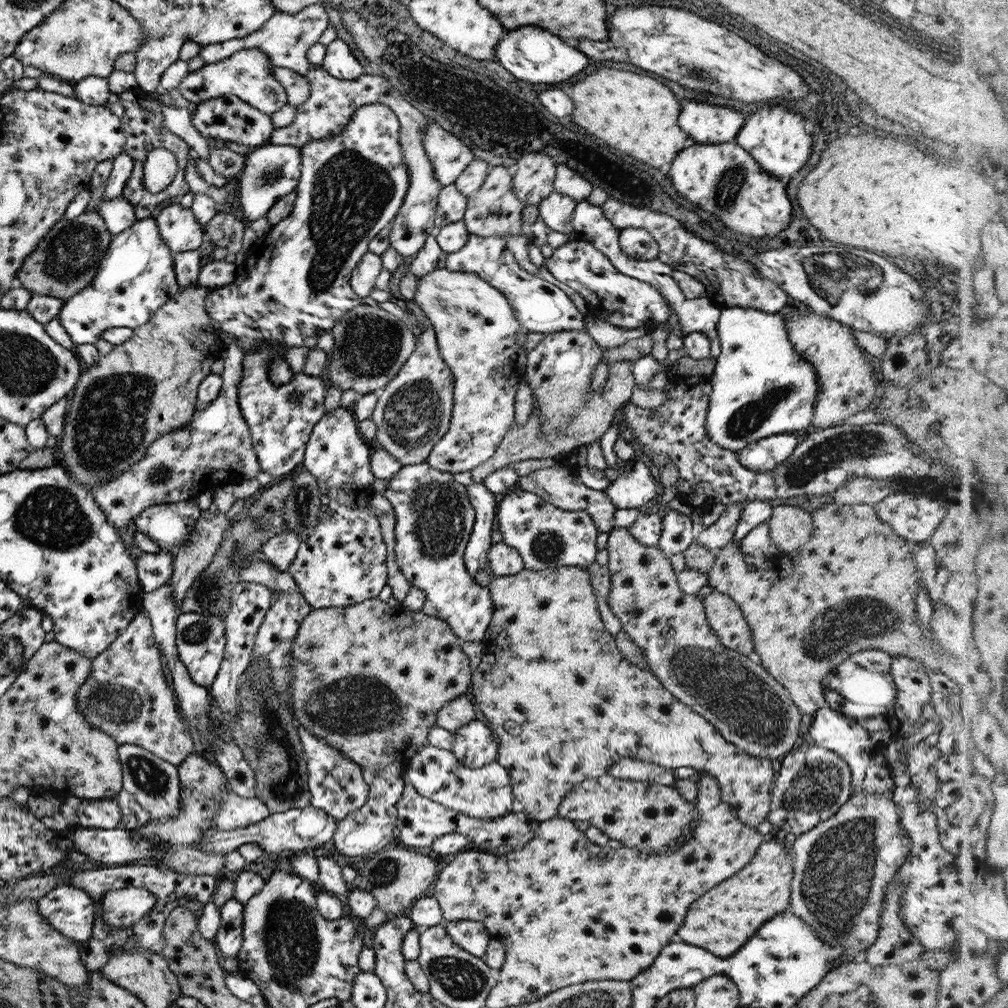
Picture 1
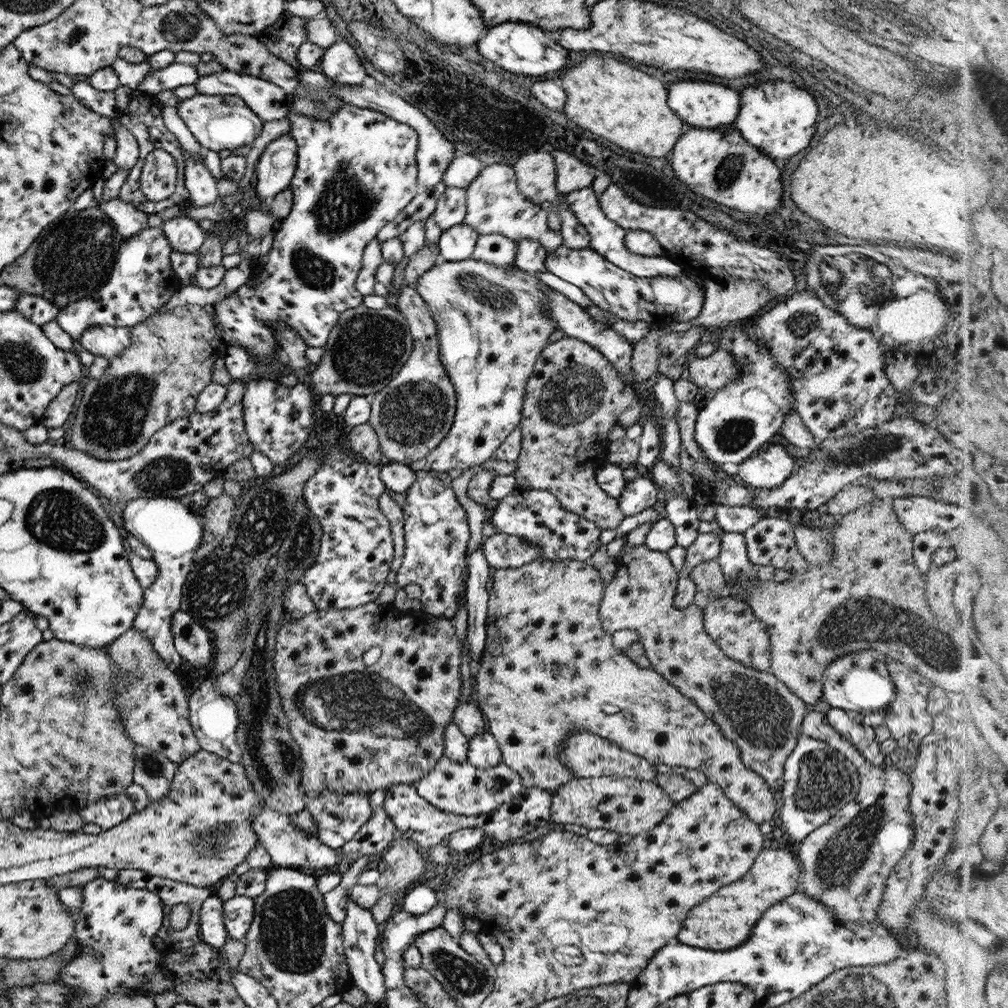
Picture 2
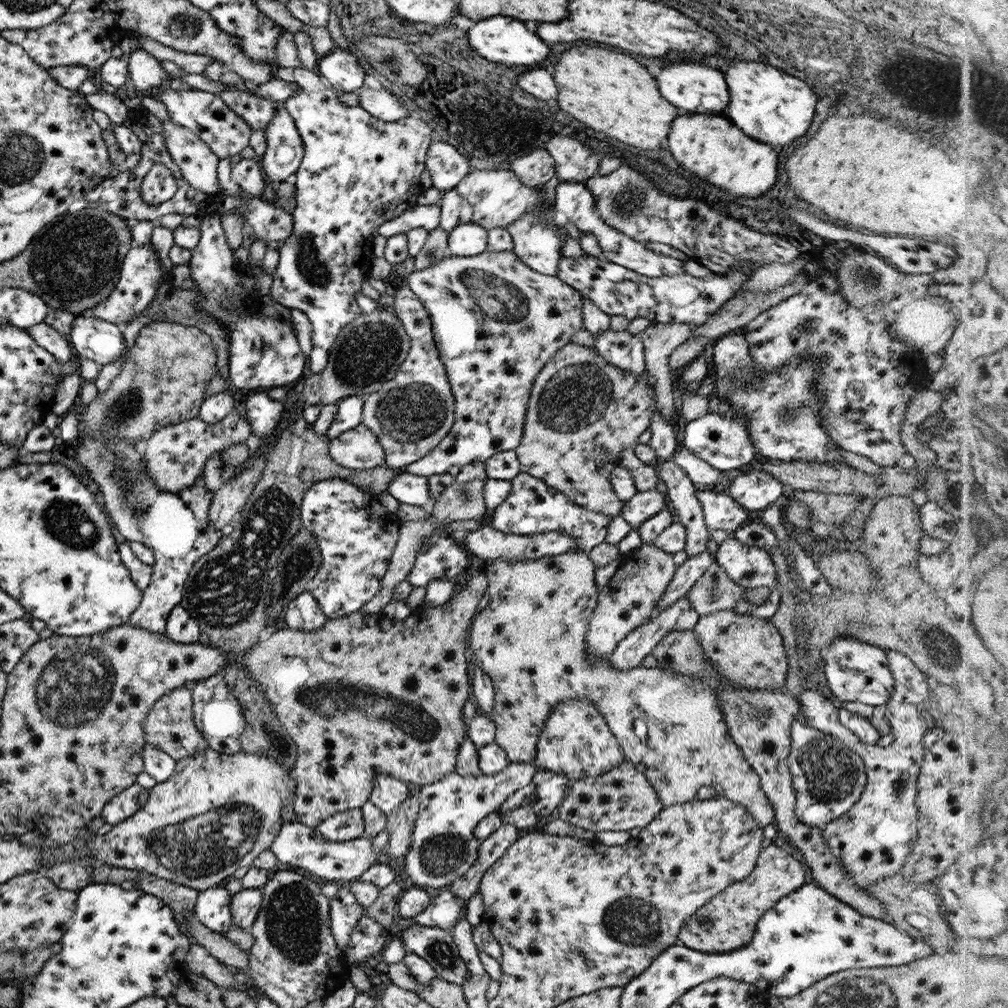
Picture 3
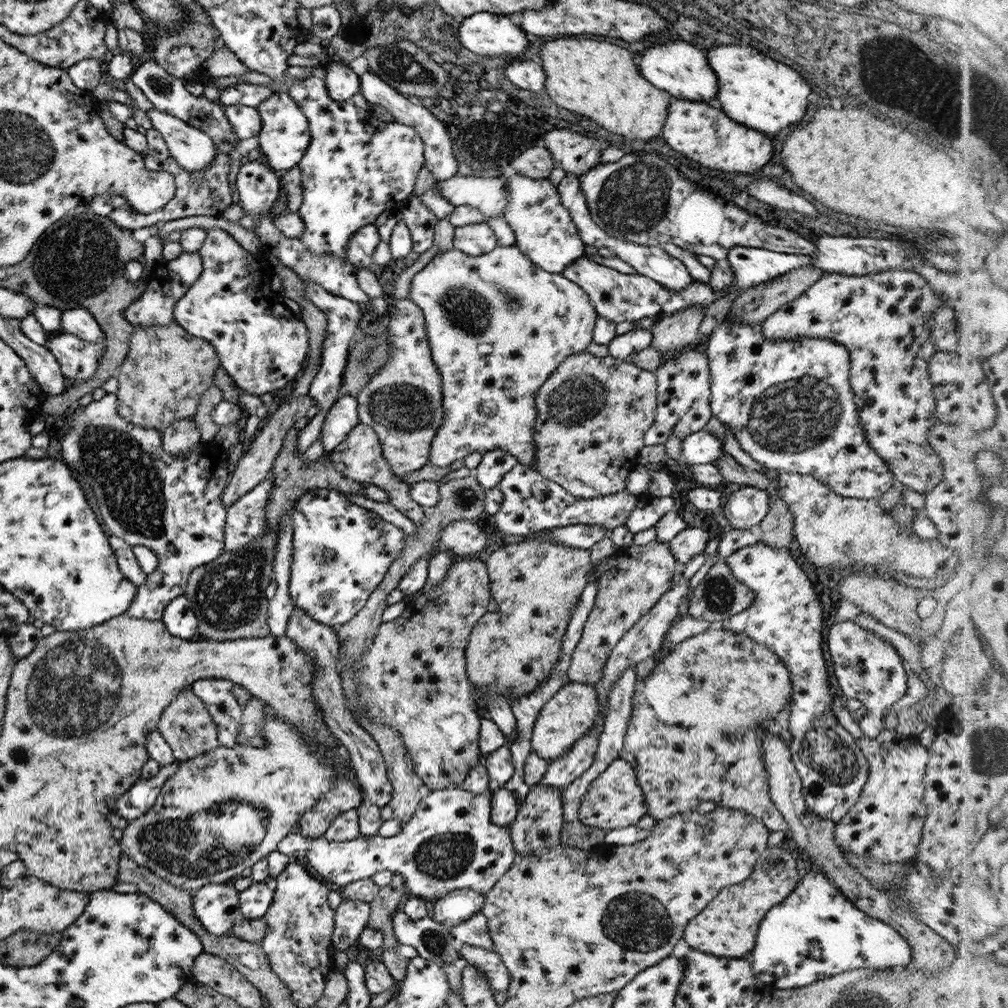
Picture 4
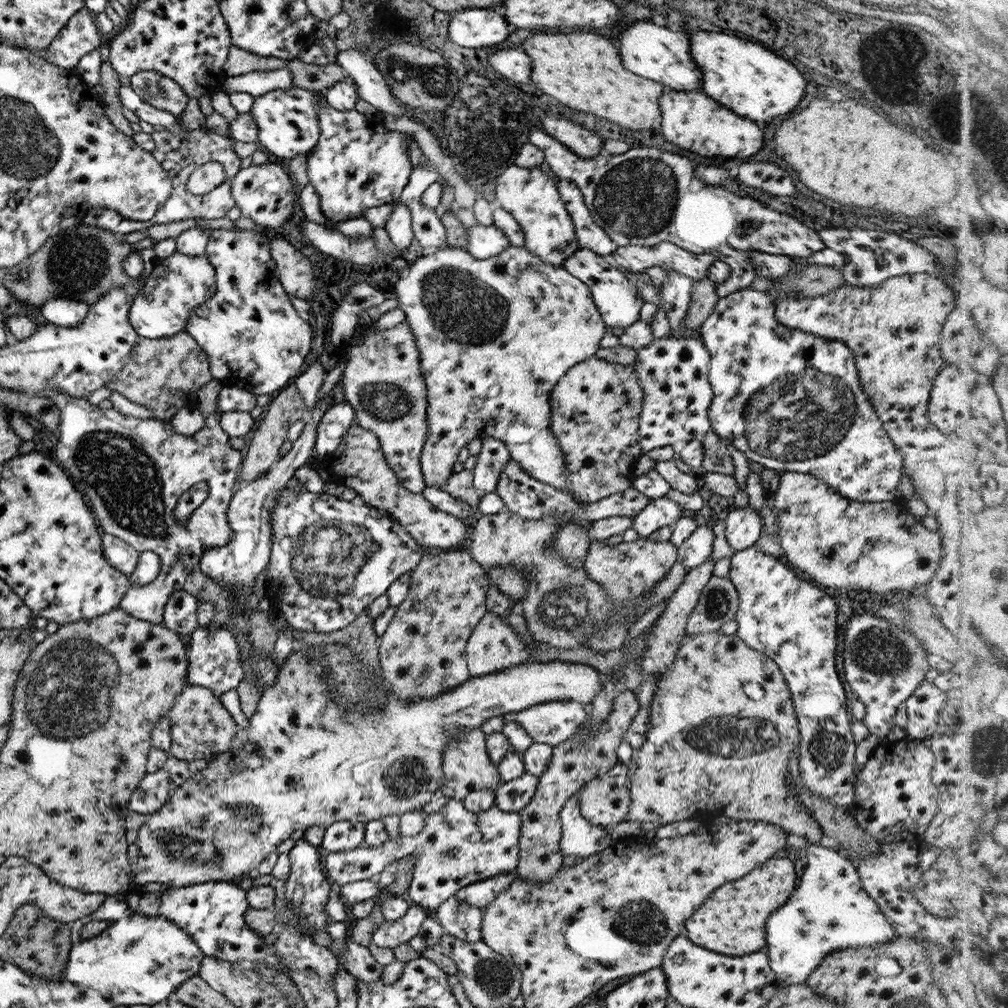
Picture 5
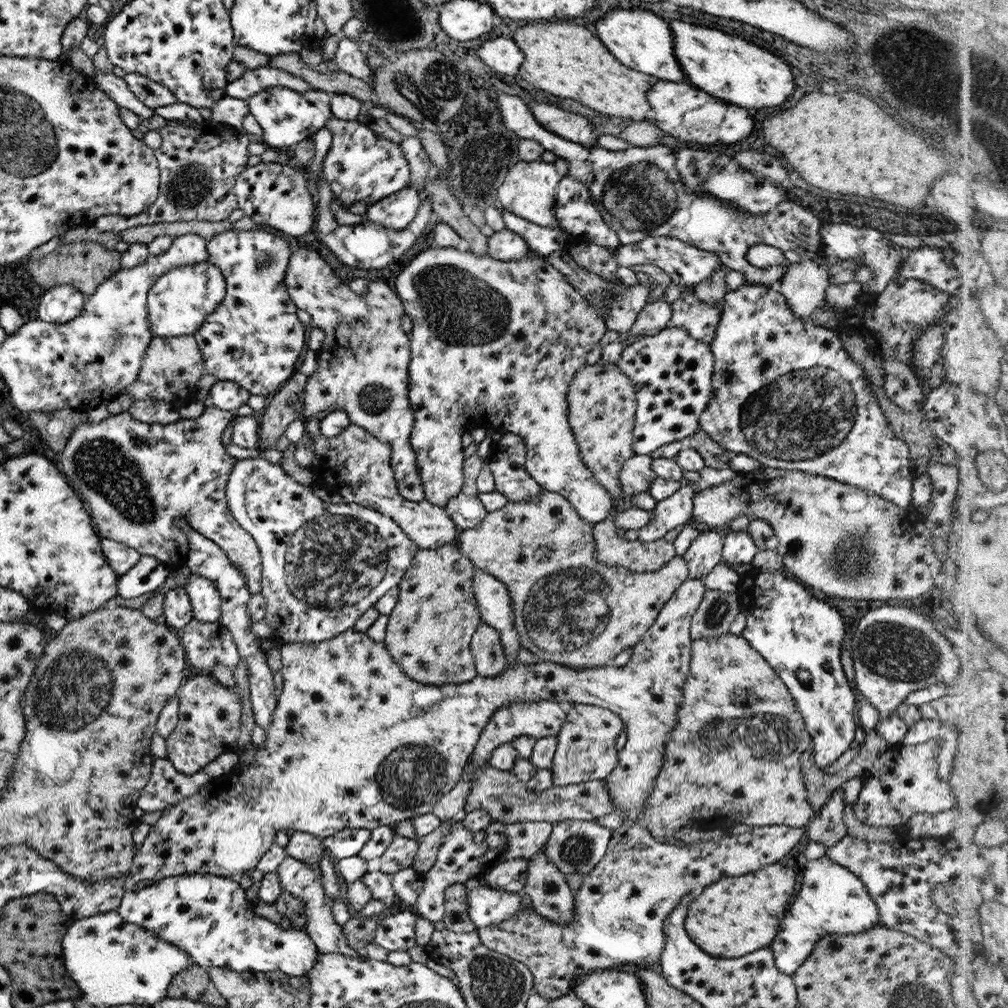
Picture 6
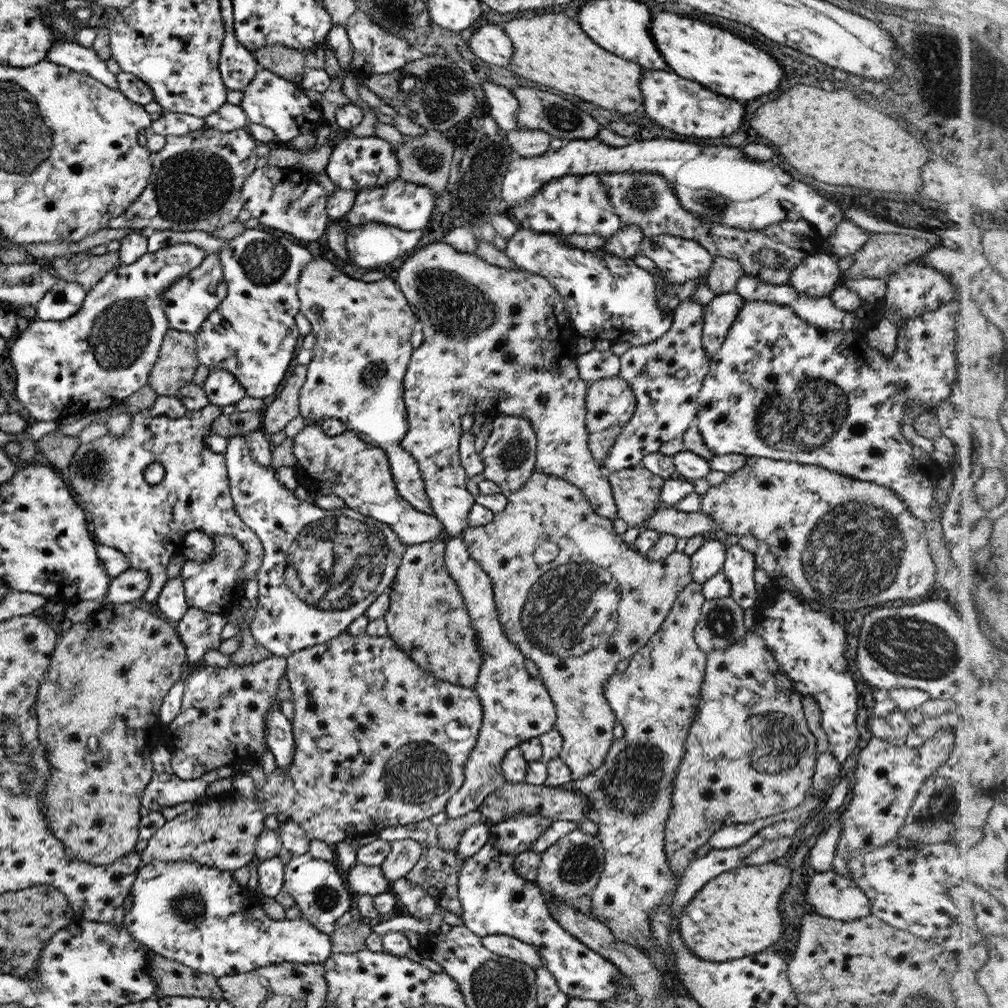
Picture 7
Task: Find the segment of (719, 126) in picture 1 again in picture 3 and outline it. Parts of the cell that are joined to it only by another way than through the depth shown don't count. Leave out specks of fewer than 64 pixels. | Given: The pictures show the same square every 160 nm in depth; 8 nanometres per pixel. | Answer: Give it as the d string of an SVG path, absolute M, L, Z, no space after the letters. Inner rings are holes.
M677 61L662 66L654 77L657 90L679 112L693 114L723 115L728 103L728 90L721 71L697 62Z

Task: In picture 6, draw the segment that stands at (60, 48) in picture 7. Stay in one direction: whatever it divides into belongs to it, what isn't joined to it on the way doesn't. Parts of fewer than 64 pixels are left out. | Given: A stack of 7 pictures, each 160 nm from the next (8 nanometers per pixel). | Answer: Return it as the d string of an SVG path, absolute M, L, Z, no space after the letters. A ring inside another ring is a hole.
M94 68L94 75L92 76L94 79L94 83L111 99L115 104L117 104L118 107L126 108L129 110L129 112L133 112L143 123L146 123L147 120L149 120L150 116L152 114L155 114L153 112L152 108L147 107L145 104L143 104L128 88L125 82L123 82L122 78L119 78L118 76L115 76L112 72L111 73L95 73Z

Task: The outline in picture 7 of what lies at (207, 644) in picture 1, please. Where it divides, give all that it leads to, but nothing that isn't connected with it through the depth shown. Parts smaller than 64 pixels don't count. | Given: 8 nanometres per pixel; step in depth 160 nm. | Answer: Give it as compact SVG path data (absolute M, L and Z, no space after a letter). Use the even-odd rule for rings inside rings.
M180 575L166 579L153 604L172 624L185 614L189 606L184 597L184 586Z

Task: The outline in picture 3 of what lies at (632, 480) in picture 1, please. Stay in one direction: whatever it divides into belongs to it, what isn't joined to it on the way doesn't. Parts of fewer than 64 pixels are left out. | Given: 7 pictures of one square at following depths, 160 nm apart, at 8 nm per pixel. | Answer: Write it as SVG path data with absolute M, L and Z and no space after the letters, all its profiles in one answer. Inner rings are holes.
M636 490L629 500L622 502L620 516L632 528L637 528L647 517L665 508L664 494L653 490Z

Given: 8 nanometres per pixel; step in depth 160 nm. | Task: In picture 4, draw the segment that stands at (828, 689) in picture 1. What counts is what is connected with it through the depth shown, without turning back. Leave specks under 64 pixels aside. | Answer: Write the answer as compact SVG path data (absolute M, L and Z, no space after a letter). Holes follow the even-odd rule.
M853 621L832 622L825 642L839 692L847 699L857 699L865 708L866 713L858 720L858 727L865 737L874 739L883 730L882 714L885 708L895 704L905 694L908 670L891 644Z

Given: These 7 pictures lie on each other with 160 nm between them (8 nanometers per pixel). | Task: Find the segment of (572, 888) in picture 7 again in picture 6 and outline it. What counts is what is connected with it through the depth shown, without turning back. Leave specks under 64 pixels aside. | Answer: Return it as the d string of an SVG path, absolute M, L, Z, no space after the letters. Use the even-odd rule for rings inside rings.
M559 820L552 823L552 831L545 842L543 853L565 878L571 873L579 873L583 878L603 859L611 836L613 836L611 829L601 827L595 822Z

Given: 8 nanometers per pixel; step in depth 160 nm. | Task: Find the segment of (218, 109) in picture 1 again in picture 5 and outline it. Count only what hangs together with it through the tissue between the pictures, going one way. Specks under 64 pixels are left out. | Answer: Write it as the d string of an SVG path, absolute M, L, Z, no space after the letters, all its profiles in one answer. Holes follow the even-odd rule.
M143 70L126 78L126 82L143 102L173 115L179 116L183 112L187 96L170 78L152 70Z

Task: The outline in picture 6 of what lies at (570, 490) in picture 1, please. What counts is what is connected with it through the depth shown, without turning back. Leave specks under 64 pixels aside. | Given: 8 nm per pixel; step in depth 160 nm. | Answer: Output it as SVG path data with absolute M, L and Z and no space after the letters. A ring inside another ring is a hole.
M616 364L585 365L573 375L565 398L568 405L567 424L581 460L611 500L623 498L617 473L621 465L634 455L631 441L636 401L631 381L621 374Z

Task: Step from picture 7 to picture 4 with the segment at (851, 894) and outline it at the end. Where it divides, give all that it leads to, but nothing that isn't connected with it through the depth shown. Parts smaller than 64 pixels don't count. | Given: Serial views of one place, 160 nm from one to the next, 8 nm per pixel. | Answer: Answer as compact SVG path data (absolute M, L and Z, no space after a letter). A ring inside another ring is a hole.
M815 866L803 876L786 898L765 914L757 931L757 944L741 958L749 961L751 972L761 984L780 989L805 988L805 985L856 969L883 969L909 965L911 951L907 941L888 924L865 916L845 900L837 888Z

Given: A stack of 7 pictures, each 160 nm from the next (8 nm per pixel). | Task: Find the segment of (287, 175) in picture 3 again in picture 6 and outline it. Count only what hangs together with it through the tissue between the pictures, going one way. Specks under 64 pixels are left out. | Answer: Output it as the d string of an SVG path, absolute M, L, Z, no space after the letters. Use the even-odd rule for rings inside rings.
M284 86L264 88L246 99L248 113L253 116L261 127L262 135L258 139L267 148L290 148L302 140L309 139L325 121L332 116L329 104L330 94L319 90L310 90L299 94Z

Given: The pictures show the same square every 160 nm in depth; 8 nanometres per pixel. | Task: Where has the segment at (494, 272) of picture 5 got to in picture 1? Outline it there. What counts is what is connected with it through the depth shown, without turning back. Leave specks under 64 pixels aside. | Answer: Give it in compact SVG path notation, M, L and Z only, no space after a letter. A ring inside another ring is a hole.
M445 267L432 270L416 281L412 301L417 304L433 327L438 351L453 378L452 411L449 427L424 460L431 468L451 475L467 472L485 462L514 423L514 397L517 385L524 377L525 336L528 330L514 317L507 299L488 282L475 273L447 270Z

